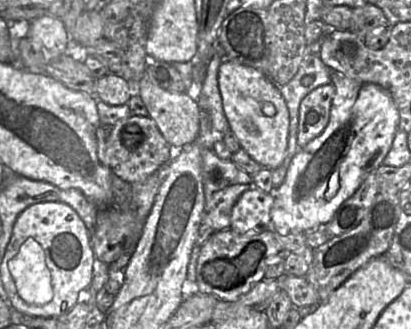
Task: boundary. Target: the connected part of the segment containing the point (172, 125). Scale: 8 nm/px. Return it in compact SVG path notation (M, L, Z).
M146 72L132 88L135 95L139 95L142 99L149 117L155 121L158 129L172 147L182 148L196 139L200 129L202 110L195 95L166 91L154 83Z

